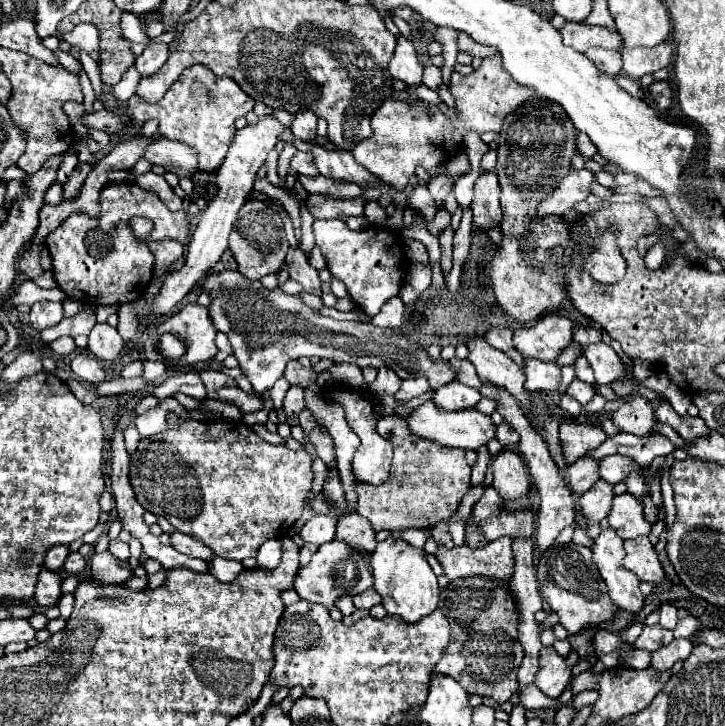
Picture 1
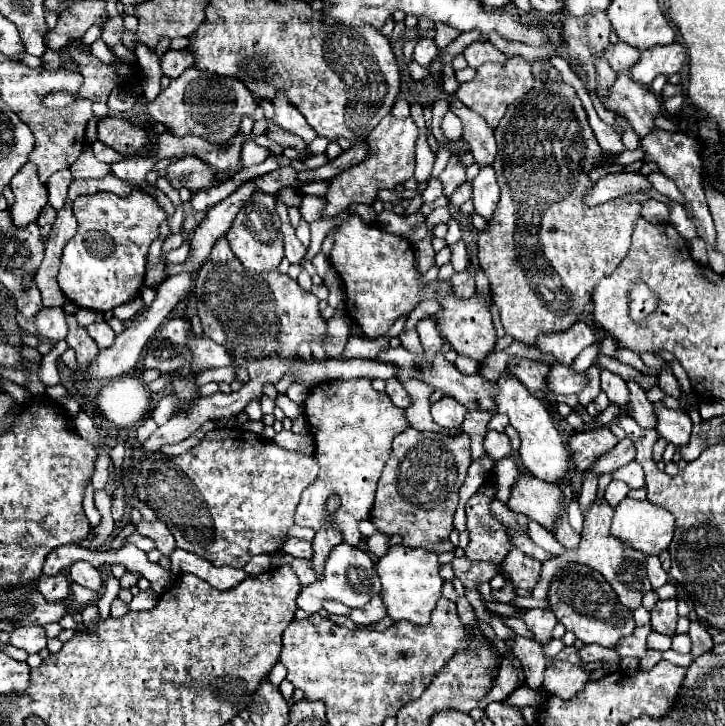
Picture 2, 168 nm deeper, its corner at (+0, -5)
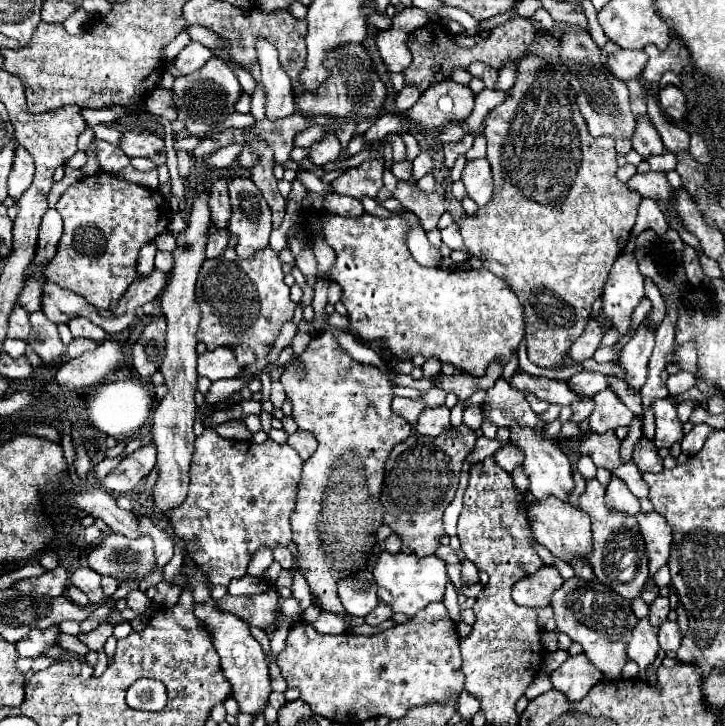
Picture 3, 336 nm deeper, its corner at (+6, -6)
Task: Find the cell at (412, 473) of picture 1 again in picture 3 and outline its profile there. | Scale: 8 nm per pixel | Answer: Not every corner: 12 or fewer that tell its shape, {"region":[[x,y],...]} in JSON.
{"region":[[476,434],[408,436],[386,460],[384,524],[416,556],[442,514]]}

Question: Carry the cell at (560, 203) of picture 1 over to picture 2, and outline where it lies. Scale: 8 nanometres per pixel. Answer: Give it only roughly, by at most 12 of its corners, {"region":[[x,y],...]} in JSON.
{"region":[[610,173],[596,181],[586,205],[652,189],[642,173]]}

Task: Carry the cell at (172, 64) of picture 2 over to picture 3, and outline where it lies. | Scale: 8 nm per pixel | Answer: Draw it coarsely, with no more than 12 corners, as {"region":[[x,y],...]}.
{"region":[[190,42],[174,66],[192,74],[212,58],[212,50]]}

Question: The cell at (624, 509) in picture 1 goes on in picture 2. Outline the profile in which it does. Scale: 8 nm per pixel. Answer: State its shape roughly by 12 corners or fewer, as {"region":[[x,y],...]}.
{"region":[[626,497],[612,535],[646,555],[672,541],[674,517],[650,501]]}

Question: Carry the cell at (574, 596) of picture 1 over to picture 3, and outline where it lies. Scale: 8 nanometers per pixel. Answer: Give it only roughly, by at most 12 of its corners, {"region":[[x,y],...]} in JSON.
{"region":[[572,576],[550,602],[558,632],[620,678],[638,618],[598,580]]}

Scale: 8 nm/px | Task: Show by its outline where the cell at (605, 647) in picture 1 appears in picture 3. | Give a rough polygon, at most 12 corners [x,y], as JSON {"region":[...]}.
{"region":[[638,620],[628,642],[628,658],[640,670],[656,660],[658,628]]}

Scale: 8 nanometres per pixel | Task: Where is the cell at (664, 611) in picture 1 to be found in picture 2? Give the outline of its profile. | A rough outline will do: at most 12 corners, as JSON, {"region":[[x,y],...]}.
{"region":[[676,599],[658,601],[652,627],[662,635],[676,631]]}

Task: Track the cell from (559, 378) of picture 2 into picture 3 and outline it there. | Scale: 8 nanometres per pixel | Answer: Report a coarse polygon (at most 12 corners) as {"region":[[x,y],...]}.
{"region":[[584,370],[568,380],[578,396],[594,396],[608,386],[600,372]]}

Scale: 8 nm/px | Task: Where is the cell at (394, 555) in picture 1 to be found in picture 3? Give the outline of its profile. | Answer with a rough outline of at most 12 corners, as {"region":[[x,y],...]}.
{"region":[[382,552],[378,598],[412,618],[442,600],[438,556]]}

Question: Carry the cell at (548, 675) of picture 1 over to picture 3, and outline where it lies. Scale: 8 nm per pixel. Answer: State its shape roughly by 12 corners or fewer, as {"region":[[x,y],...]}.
{"region":[[568,656],[550,674],[568,700],[582,700],[604,674],[588,656]]}

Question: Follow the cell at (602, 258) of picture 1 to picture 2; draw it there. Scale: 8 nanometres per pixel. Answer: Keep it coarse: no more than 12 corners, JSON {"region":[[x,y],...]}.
{"region":[[574,87],[494,129],[478,261],[504,331],[570,329],[642,207],[582,203],[610,165]]}

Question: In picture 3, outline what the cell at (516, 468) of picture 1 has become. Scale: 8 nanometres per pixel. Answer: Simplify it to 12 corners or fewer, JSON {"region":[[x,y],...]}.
{"region":[[556,496],[530,502],[536,542],[570,562],[592,550],[590,520]]}

